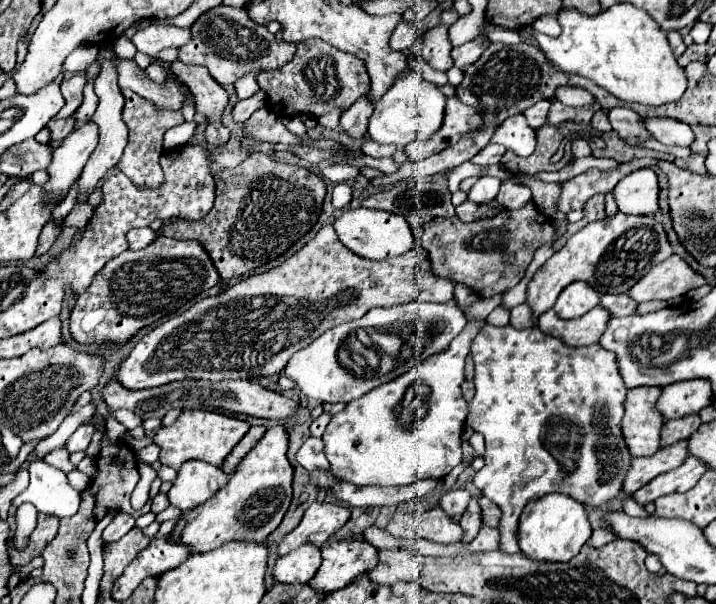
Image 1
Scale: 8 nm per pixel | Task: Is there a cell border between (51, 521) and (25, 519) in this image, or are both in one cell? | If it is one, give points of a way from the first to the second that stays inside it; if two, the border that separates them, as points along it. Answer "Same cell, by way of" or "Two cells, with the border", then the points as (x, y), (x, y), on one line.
Two cells, with the border (13, 545), (17, 551), (24, 551), (25, 547), (28, 547), (30, 536), (37, 526), (39, 514)

